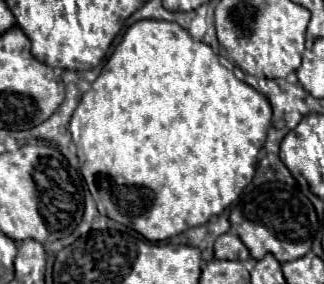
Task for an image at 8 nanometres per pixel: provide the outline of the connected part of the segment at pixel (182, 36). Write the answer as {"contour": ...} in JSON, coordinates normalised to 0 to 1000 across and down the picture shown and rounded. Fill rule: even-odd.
{"contour":[[[429,70],[410,92],[398,92],[398,106],[386,113],[373,155],[355,169],[355,183],[343,190],[343,204],[318,232],[306,275],[281,296],[275,324],[256,331],[238,387],[225,394],[213,458],[225,472],[225,500],[231,500],[238,521],[213,521],[213,514],[176,518],[213,567],[231,563],[235,570],[241,549],[241,574],[213,577],[256,613],[281,690],[293,697],[293,711],[306,711],[318,725],[324,754],[343,775],[423,810],[460,852],[497,852],[497,845],[515,845],[515,838],[528,838],[540,824],[571,817],[577,803],[639,789],[639,775],[651,761],[682,754],[701,725],[710,725],[741,697],[750,662],[775,641],[775,627],[787,613],[793,542],[799,542],[799,528],[806,528],[806,514],[818,500],[830,437],[836,437],[836,366],[830,366],[830,352],[806,324],[775,310],[769,296],[731,282],[725,261],[713,246],[701,246],[676,218],[676,197],[657,190],[657,169],[645,169],[633,148],[596,141],[590,120],[571,99],[559,99],[552,85],[540,85],[540,77]]]}

